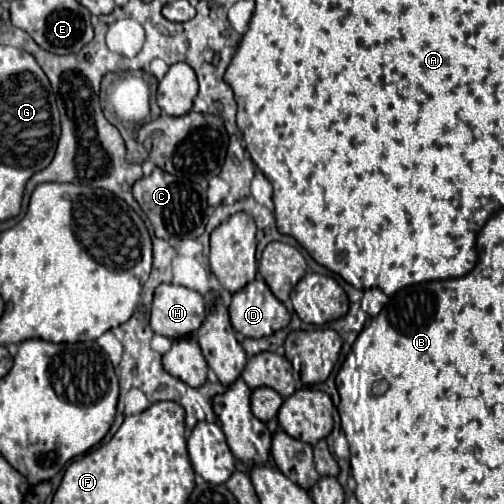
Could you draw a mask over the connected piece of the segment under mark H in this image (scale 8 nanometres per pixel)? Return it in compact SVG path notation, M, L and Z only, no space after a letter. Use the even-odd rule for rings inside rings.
M159 284L151 306L151 328L155 334L177 340L189 336L203 324L203 312L203 296L197 290L177 284Z

